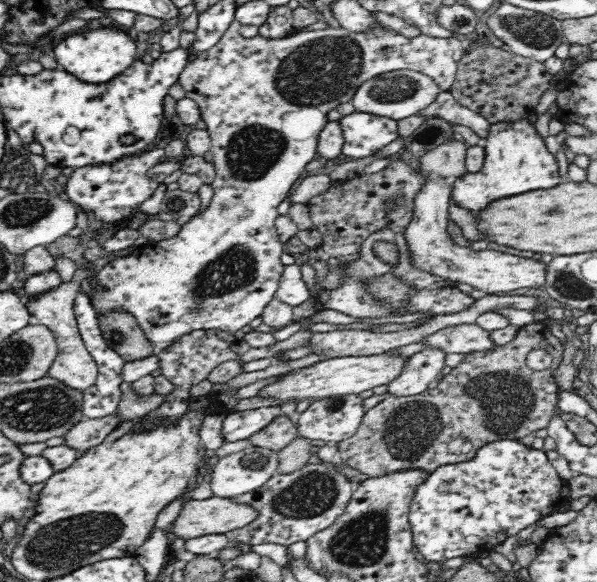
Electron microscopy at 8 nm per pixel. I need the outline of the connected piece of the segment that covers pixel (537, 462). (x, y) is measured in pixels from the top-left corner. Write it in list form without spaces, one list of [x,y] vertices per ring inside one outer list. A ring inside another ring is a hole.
[[[496,439],[478,447],[471,459],[439,466],[430,472],[428,478],[416,489],[408,511],[413,545],[425,562],[431,566],[458,556],[465,558],[492,551],[494,546],[506,538],[554,514],[559,506],[569,502],[571,492],[568,481],[558,477],[547,453],[523,444],[518,439]]]

